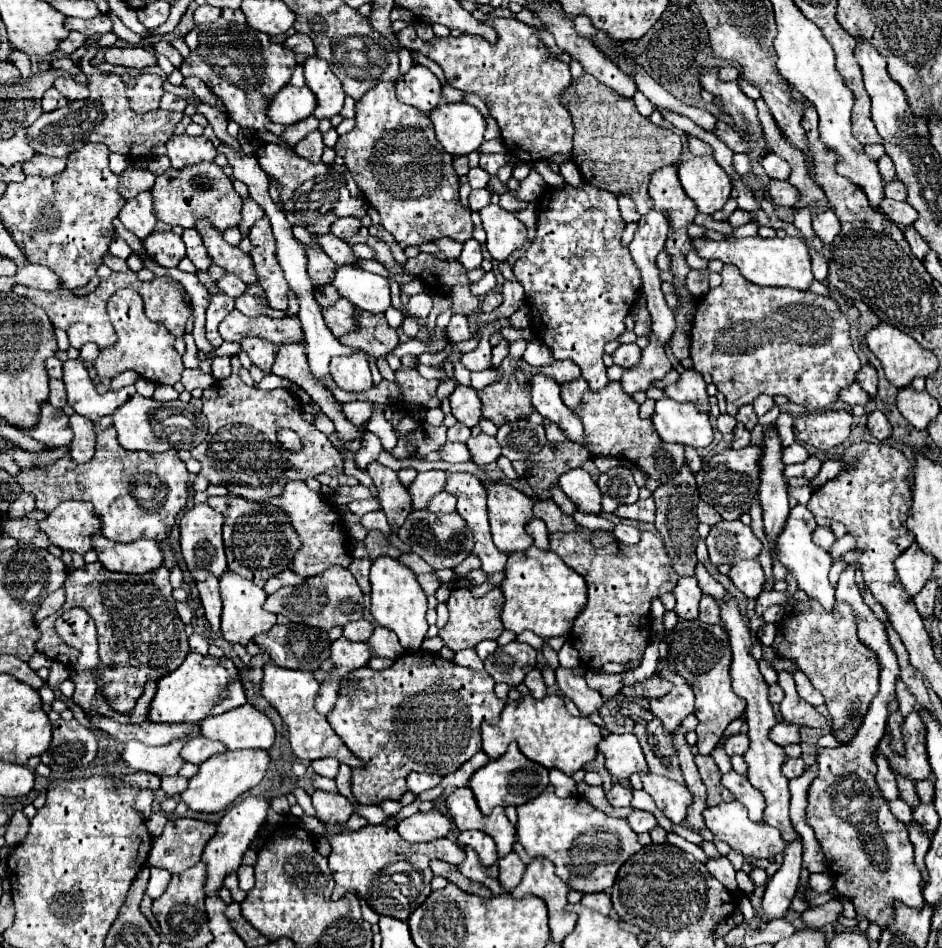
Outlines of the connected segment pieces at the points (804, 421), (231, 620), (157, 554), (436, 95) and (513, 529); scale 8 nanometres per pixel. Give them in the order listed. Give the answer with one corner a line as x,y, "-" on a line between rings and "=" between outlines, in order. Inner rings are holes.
826,410
826,412
808,412
794,420
796,436
818,448
830,450
842,444
852,428
852,414
846,410
=
224,572
220,576
220,596
222,596
222,638
228,642
238,642
246,646
256,634
268,632
276,624
276,616
270,612
264,612
266,592
256,586
252,580
246,580
234,572
=
102,534
92,536
94,550
98,552
98,560
112,572
126,574
144,574
162,564
162,552
156,540
134,540
128,544
110,542
=
414,64
402,80
396,82
396,92
404,104
410,104
422,112
432,112
442,96
440,96
438,78
422,64
=
468,462
468,464
460,464
462,472
470,472
476,474
484,484
486,484
486,492
488,492
488,518
490,518
490,528
492,528
492,536
494,536
494,544
500,552
526,552
528,546
532,546
532,538
524,532
524,526
528,524
528,520
532,518
532,498
524,496
520,490
510,488
508,484
492,484
486,480
486,476
482,474
482,470

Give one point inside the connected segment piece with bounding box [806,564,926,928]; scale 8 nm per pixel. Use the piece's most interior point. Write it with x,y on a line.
867,848

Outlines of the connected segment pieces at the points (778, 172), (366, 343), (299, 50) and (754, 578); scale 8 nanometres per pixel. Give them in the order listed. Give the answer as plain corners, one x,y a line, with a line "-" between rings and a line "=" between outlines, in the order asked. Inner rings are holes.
768,154
764,158
760,158
760,164
764,168
764,172
772,178
772,180
788,180
788,168
790,164
786,160
780,160
780,156
776,154
=
358,310
358,330
340,338
342,344
362,350
368,356
380,358
398,346
398,332
392,330
384,318
384,314
372,314
366,310
=
292,34
290,38
286,38
284,48
292,50
296,56
306,56
306,58
314,58
316,56
316,48
312,44
312,40
308,38
308,34
=
756,558
734,564
732,570
728,572
728,576
746,598
758,598
758,594
764,588
764,572

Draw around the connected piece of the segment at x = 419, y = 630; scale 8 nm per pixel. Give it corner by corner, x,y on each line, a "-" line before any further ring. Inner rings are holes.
380,556
378,560
372,562
370,584
372,584
372,592
370,592
370,598
372,598
370,604
372,606
370,606
370,612
372,612
374,620
380,626
390,628
398,636
398,640
400,640
404,650
408,650
408,652
420,650
422,640
424,640
426,630
428,630
428,622
424,618
424,614
428,610
428,602
426,602
426,594
422,592
420,584
416,582
414,572
410,568
402,566
394,558

